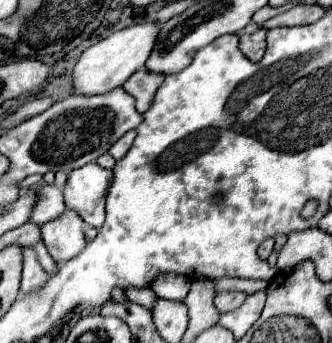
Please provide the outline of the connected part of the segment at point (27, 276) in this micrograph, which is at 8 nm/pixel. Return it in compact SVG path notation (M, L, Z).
M26 247L24 249L24 271L22 271L22 285L20 285L20 289L24 293L30 293L32 289L42 287L48 281L48 277L50 275L38 263L36 251L32 247Z

